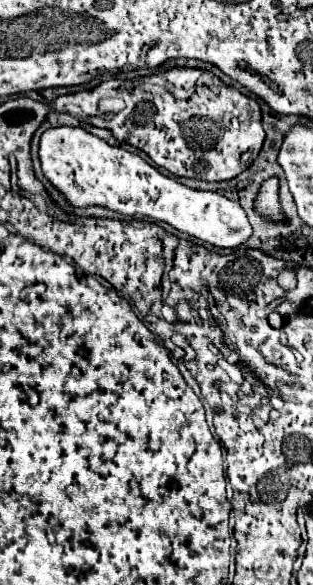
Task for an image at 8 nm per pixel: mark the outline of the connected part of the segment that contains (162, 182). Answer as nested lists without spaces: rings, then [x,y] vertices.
[[[54,127],[42,133],[40,139],[40,161],[42,161],[42,171],[46,179],[60,189],[66,199],[70,201],[72,207],[88,207],[88,205],[100,205],[124,215],[144,215],[154,221],[164,221],[172,225],[174,229],[188,233],[196,239],[202,239],[210,245],[218,245],[220,249],[234,249],[242,245],[250,235],[252,235],[252,225],[236,201],[228,201],[224,195],[214,193],[214,191],[196,191],[190,189],[176,179],[170,179],[152,165],[148,165],[142,157],[122,149],[122,147],[112,147],[106,141],[98,139],[96,135],[84,131],[82,127]]]

